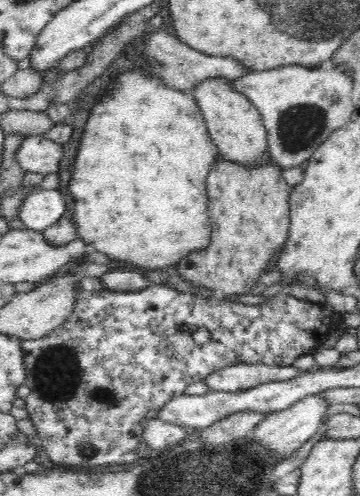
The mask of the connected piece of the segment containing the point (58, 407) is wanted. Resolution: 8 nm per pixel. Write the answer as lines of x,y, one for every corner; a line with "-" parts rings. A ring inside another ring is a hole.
84,277
80,278
77,289
77,304
60,326
57,326
51,333
45,334
37,339
23,340
21,349
24,353
25,362
25,384
23,387
23,397
25,399
25,408
28,411
29,418
33,422
35,432
42,441
42,446
46,450
49,459
54,464
68,466
68,468
85,468
85,470
97,470
103,466
116,466
116,464
130,464
137,458
138,445
143,441
143,430
141,424
144,417
150,410
158,410
167,405
170,400
182,396
184,390
200,382
217,370
232,365
255,365
264,363
268,366
292,366
298,356
306,353
314,354
315,350
322,345
326,337
332,334
332,329
339,328
339,322
343,322
342,314
336,313
333,308
327,304
316,304
302,299
296,299
291,295
276,294
272,299
268,299
264,304
238,304
238,302
229,302
226,298
219,295
214,298
204,298
198,294
190,292
178,292
174,285
167,283
151,282
146,288
136,292
114,292
102,283
102,277
-
198,328
206,328
211,337
208,343
198,346
192,339
192,333

